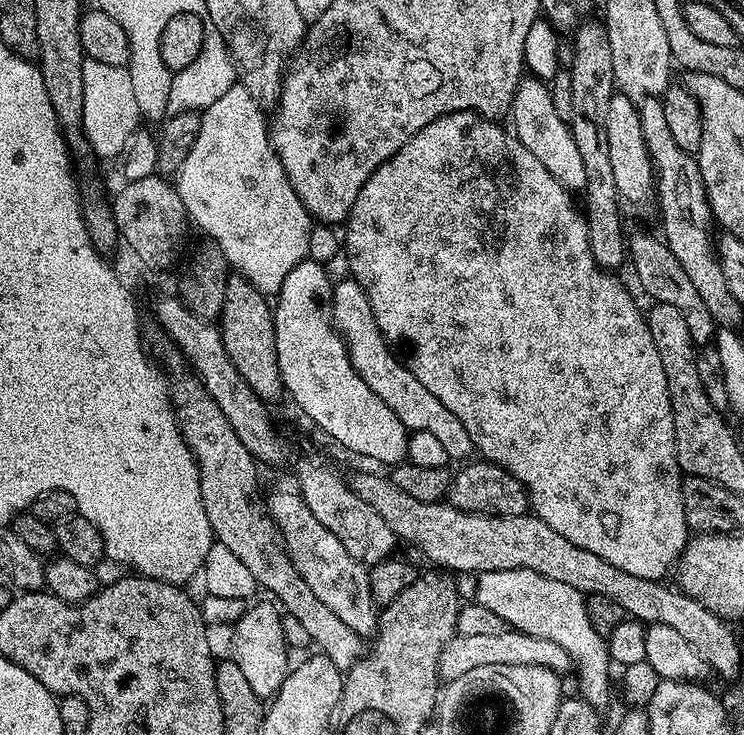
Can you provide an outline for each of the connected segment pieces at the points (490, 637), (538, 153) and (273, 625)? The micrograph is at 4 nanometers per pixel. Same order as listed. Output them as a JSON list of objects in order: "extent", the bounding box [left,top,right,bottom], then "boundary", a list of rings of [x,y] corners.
[{"extent":[440,630,573,681],"boundary":[[[506,630],[502,634],[459,634],[453,636],[450,643],[444,647],[440,655],[440,675],[445,681],[456,679],[478,666],[542,666],[559,674],[564,674],[568,667],[573,667],[573,661],[558,642],[550,642],[546,638],[531,636],[525,632]]]},{"extent":[510,78,586,190],"boundary":[[[537,78],[521,79],[512,99],[510,113],[511,127],[517,140],[558,178],[558,182],[569,190],[582,190],[586,186],[586,170],[582,167],[582,158],[578,154],[578,145],[574,143],[568,121],[558,114],[551,100],[551,90],[545,81]]]},{"extent":[230,601,290,700],"boundary":[[[265,601],[249,605],[233,625],[232,652],[230,652],[232,659],[241,667],[250,688],[262,700],[275,696],[290,671],[290,663],[288,664],[290,650],[283,634],[281,613],[271,601]]]}]

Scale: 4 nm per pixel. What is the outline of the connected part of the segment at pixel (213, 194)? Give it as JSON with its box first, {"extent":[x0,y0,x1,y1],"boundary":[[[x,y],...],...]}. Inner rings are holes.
{"extent":[174,82,314,294],"boundary":[[[238,82],[232,85],[230,90],[226,91],[226,94],[222,95],[222,98],[214,102],[213,105],[203,110],[202,115],[200,116],[200,129],[198,130],[198,136],[194,139],[193,146],[190,147],[189,153],[186,154],[185,160],[180,164],[178,171],[175,173],[174,176],[174,187],[178,195],[181,196],[181,200],[184,203],[185,210],[187,212],[187,219],[191,221],[191,223],[194,225],[194,223],[197,224],[198,227],[201,228],[202,231],[205,232],[208,236],[213,236],[215,247],[219,248],[220,252],[223,253],[224,259],[228,261],[229,265],[239,275],[245,276],[249,282],[251,282],[255,288],[265,294],[275,294],[280,291],[280,287],[282,286],[282,282],[286,282],[286,274],[290,274],[290,270],[294,270],[294,266],[298,266],[298,262],[302,262],[306,259],[308,255],[308,243],[310,242],[310,234],[312,233],[313,227],[314,227],[314,221],[311,216],[308,215],[308,211],[306,210],[306,206],[302,206],[302,202],[298,198],[298,194],[294,194],[294,186],[290,186],[290,182],[288,181],[288,175],[286,174],[286,170],[282,166],[282,162],[278,158],[278,154],[276,151],[272,149],[272,139],[270,137],[270,126],[269,123],[266,121],[266,116],[264,120],[264,112],[265,109],[262,107],[260,103],[255,100],[252,95],[250,94],[250,90],[246,90],[244,87],[242,87]]]}

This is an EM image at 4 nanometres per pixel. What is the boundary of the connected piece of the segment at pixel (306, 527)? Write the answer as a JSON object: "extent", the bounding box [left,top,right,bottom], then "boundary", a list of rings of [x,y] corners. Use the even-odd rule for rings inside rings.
{"extent":[266,492,378,638],"boundary":[[[276,492],[266,500],[266,511],[276,524],[280,539],[284,542],[284,549],[294,562],[298,574],[306,578],[306,586],[314,590],[323,602],[350,630],[354,630],[361,638],[368,638],[375,633],[378,623],[378,606],[370,594],[368,568],[359,564],[350,554],[346,554],[346,546],[310,514],[310,506],[306,506],[303,496],[292,492]]]}

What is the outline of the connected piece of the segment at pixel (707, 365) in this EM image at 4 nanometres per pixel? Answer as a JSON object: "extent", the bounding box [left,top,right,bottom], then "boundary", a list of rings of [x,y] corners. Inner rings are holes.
{"extent":[626,232,728,410],"boundary":[[[644,232],[629,233],[626,240],[626,252],[630,266],[632,264],[639,284],[643,290],[652,298],[655,303],[669,304],[684,314],[688,324],[691,340],[696,349],[696,365],[698,366],[698,378],[702,378],[702,388],[714,402],[714,406],[721,410],[728,408],[726,398],[726,386],[722,378],[722,358],[718,358],[718,350],[715,343],[712,343],[718,325],[706,307],[706,302],[699,297],[698,290],[694,287],[694,282],[683,269],[678,258],[674,257],[673,251],[663,239],[654,238]]]}

